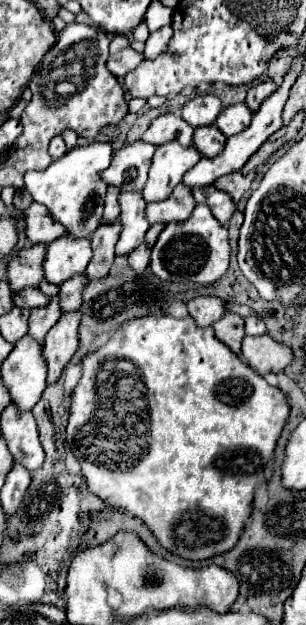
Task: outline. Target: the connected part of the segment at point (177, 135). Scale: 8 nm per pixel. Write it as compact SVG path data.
M162 114L158 118L152 120L150 128L142 134L142 140L148 142L148 144L166 144L166 142L180 142L184 146L190 146L192 144L192 134L194 134L194 128L188 126L180 116L176 114Z

